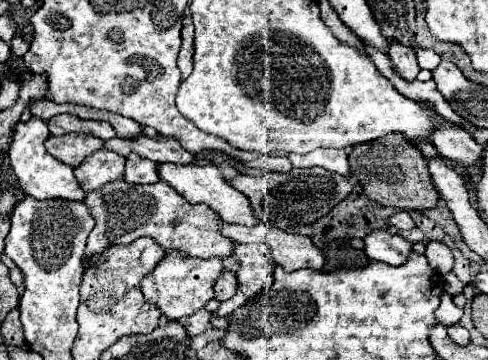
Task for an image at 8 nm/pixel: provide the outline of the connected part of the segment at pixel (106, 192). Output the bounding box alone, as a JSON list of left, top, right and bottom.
[83,180,235,262]

